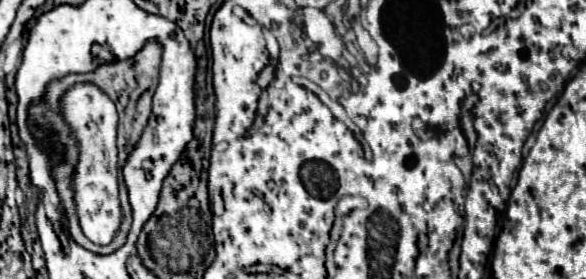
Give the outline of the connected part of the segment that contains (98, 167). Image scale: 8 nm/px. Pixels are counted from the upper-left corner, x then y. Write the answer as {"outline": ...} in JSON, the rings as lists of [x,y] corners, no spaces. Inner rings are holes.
{"outline":[[[76,84],[64,96],[64,112],[68,124],[74,128],[76,138],[80,140],[80,162],[74,174],[74,190],[78,204],[80,226],[94,244],[108,246],[120,230],[122,208],[116,198],[118,190],[118,150],[116,150],[116,126],[118,114],[114,102],[94,84]]]}

